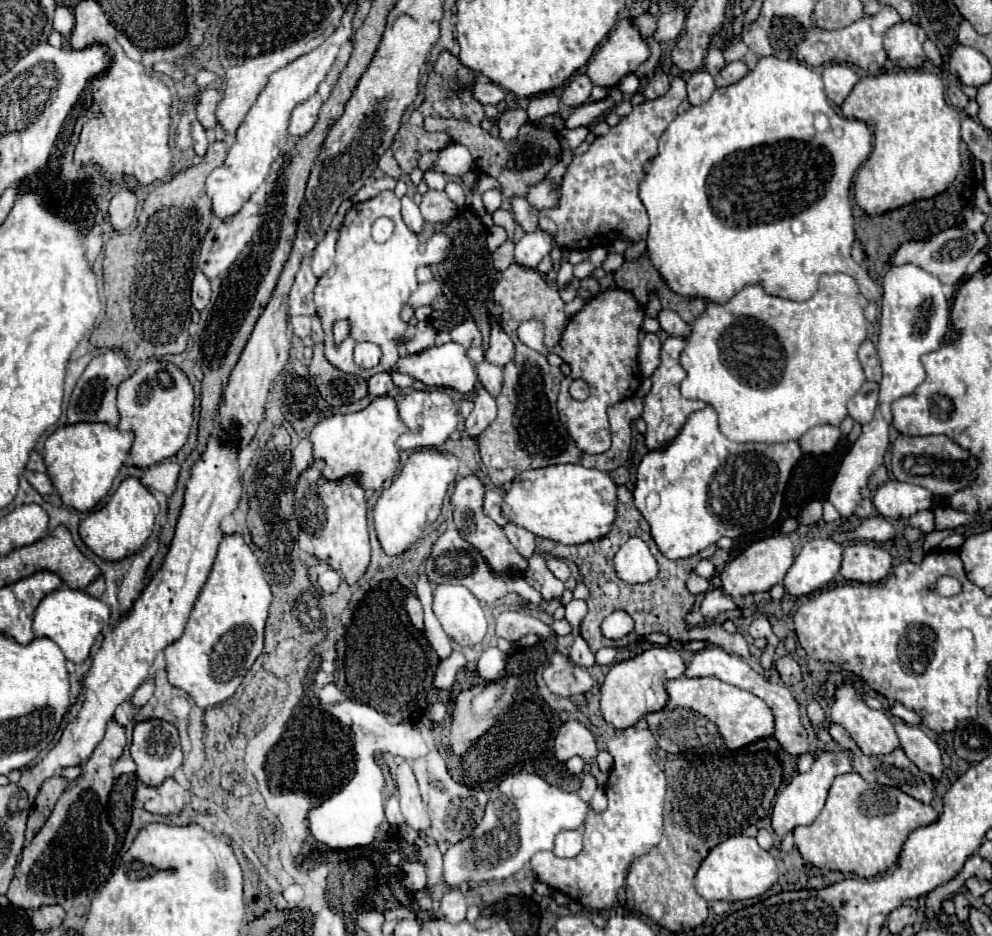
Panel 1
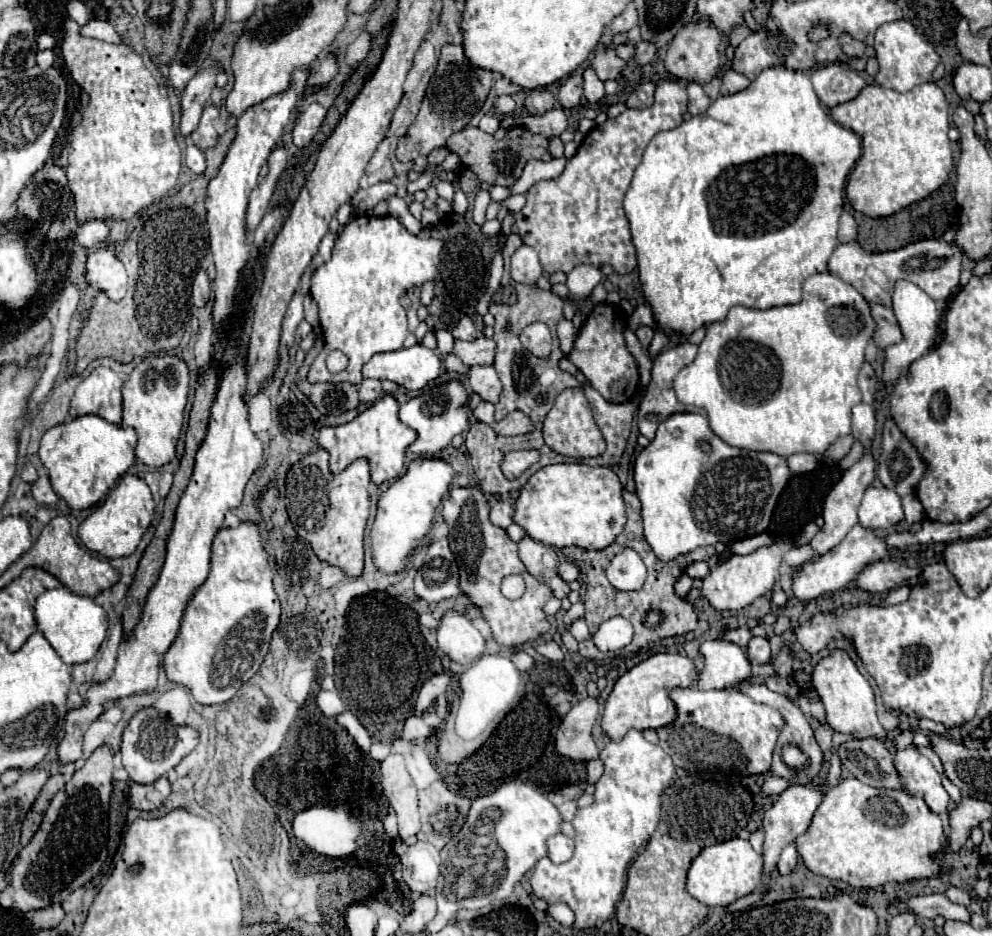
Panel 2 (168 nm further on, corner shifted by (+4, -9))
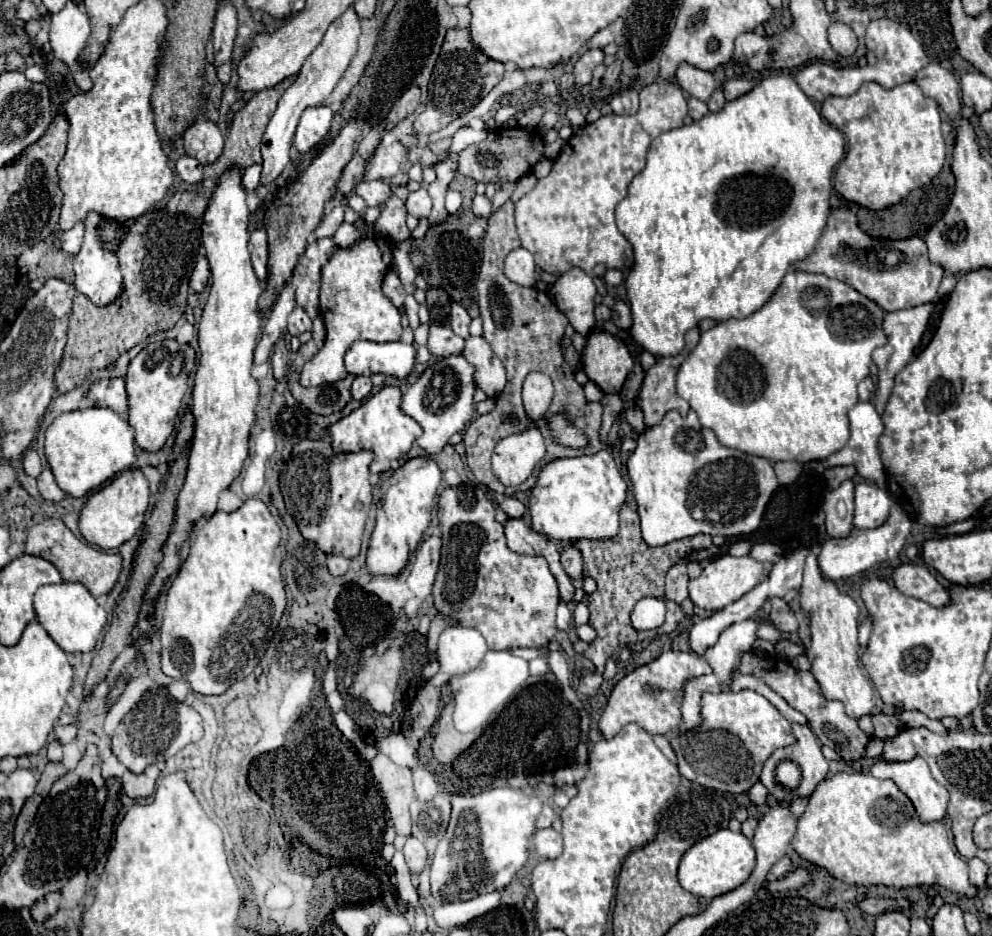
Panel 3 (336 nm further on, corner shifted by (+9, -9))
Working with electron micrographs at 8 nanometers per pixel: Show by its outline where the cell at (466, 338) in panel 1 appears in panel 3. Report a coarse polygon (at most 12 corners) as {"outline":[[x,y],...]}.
{"outline":[[451,303],[451,329],[469,337],[469,313],[459,303]]}

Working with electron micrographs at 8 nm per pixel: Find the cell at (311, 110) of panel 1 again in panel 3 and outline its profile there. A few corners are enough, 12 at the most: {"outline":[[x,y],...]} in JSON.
{"outline":[[309,107],[297,125],[293,145],[307,153],[329,133],[333,111]]}

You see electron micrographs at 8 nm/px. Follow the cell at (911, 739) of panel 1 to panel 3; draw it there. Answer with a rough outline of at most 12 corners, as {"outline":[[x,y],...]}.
{"outline":[[921,757],[877,761],[869,773],[913,801],[923,823],[945,817],[949,791]]}

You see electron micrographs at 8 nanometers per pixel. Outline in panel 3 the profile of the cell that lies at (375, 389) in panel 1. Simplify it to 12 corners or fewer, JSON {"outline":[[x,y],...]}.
{"outline":[[355,377],[351,385],[353,399],[361,401],[371,395],[371,379]]}

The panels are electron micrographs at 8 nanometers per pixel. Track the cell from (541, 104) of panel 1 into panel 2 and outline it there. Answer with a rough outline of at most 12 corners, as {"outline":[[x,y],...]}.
{"outline":[[536,89],[526,97],[528,115],[540,117],[556,107],[554,93]]}

